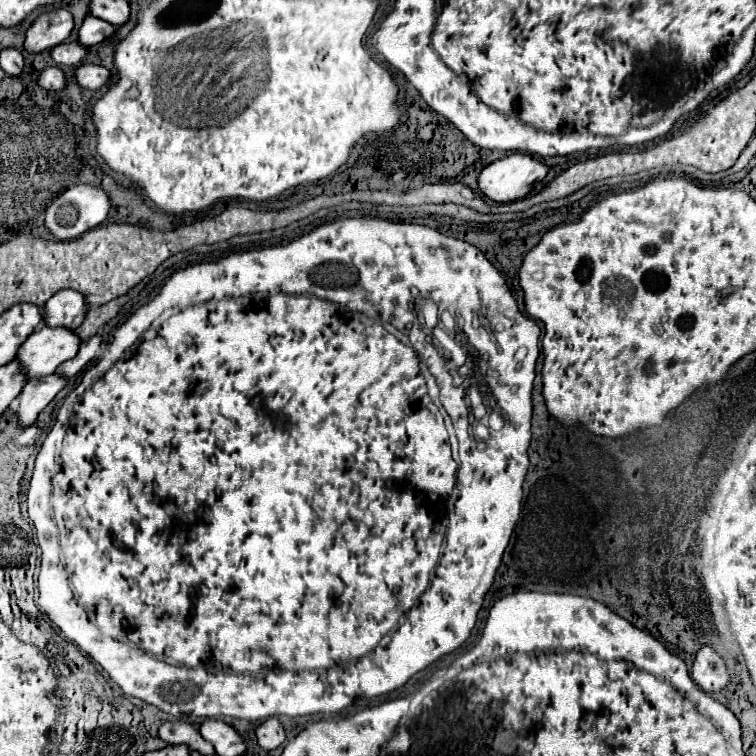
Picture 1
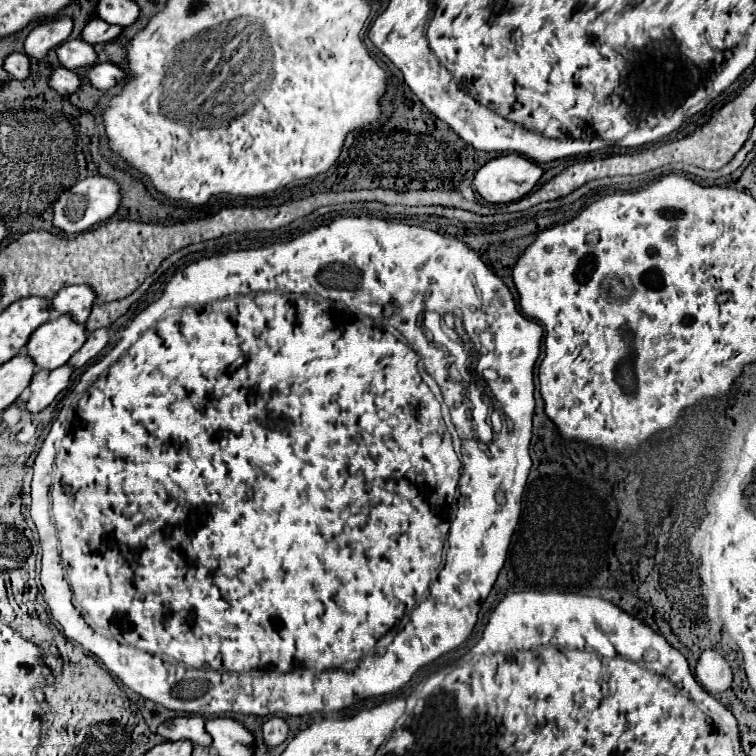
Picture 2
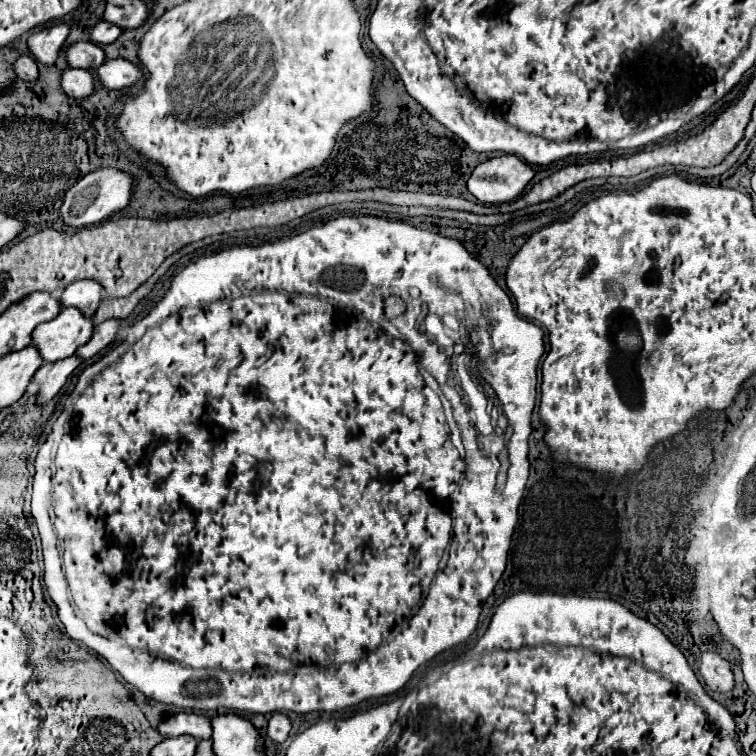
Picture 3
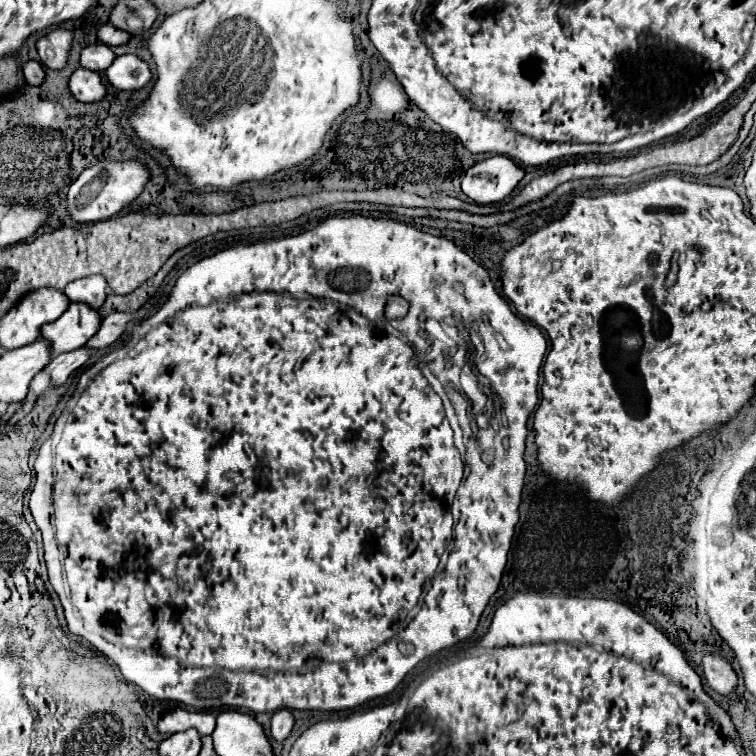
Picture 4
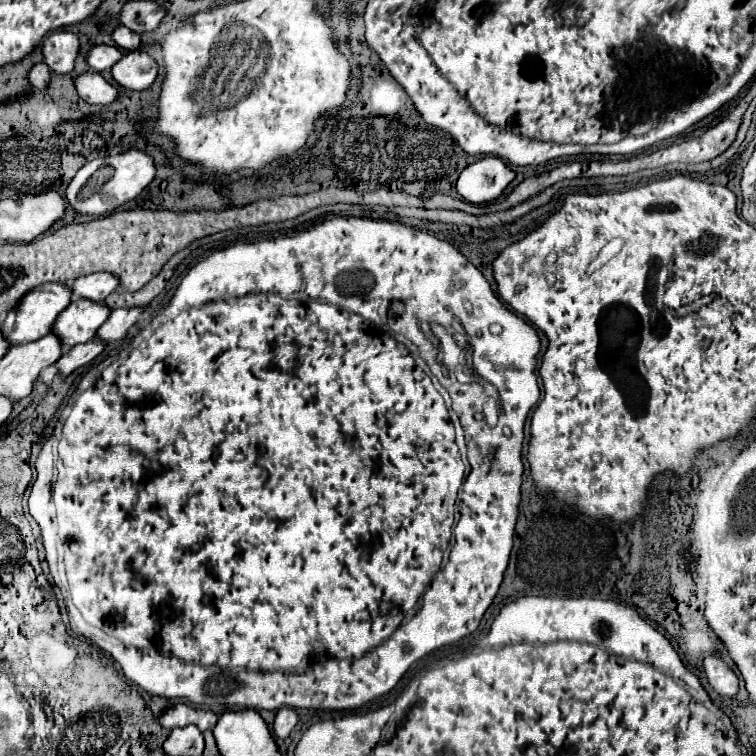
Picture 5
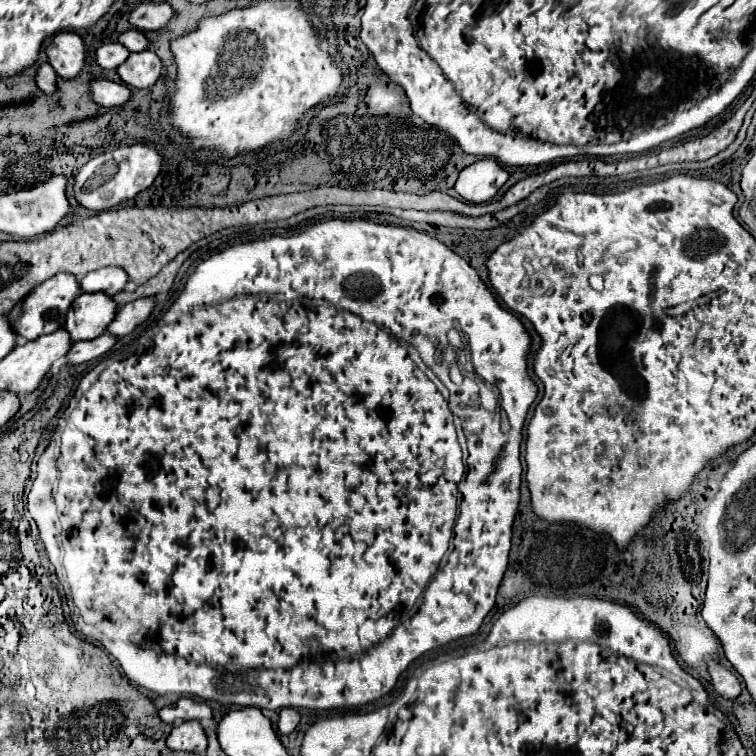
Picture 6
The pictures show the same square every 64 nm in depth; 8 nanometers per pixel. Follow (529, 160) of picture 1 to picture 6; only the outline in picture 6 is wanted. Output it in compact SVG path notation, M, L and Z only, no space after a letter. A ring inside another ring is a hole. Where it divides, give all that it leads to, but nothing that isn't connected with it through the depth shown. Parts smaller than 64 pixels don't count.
M484 158L484 160L470 164L468 168L460 172L454 190L466 202L482 204L494 198L506 180L508 180L508 172L496 160Z

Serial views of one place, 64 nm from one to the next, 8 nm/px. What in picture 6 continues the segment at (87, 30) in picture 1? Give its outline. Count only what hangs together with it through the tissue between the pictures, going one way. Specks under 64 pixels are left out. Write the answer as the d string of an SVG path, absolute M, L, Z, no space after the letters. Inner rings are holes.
M136 28L120 34L118 42L124 44L130 52L142 52L142 50L146 50L148 44L150 44L150 40L146 38L146 34L144 34L142 30L136 30Z

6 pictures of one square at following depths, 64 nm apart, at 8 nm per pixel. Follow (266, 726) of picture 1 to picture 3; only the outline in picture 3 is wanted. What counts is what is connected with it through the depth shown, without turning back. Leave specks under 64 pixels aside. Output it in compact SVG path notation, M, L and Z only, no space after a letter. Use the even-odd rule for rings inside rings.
M274 714L268 722L268 738L274 742L284 742L290 734L290 720L286 714Z

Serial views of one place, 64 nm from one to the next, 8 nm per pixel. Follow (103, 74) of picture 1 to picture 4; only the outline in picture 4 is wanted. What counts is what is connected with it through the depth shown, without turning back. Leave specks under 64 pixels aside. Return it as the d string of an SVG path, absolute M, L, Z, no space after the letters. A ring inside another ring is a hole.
M134 54L118 56L106 70L106 76L110 84L120 90L140 90L152 80L150 66Z

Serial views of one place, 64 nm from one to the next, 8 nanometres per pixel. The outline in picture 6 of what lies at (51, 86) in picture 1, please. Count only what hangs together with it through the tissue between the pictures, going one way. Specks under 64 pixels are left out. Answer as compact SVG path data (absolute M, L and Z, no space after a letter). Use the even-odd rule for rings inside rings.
M94 80L92 82L92 98L96 104L112 108L122 106L132 98L132 92L126 84L110 82L110 80Z

